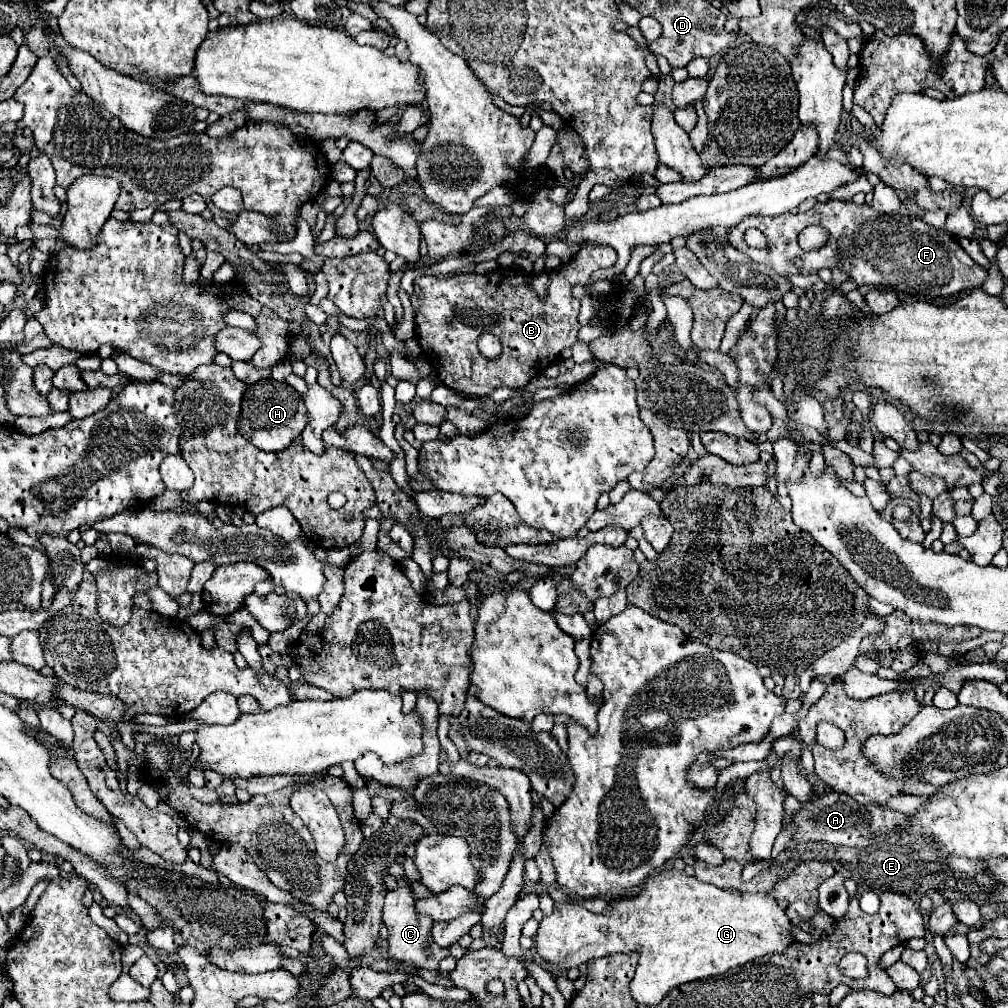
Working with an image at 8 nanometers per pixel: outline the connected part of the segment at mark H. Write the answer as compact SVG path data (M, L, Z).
M233 362L233 372L245 384L241 414L237 420L241 436L265 452L285 450L307 424L307 408L303 404L303 396L289 384L273 380L271 368L253 368L247 362Z

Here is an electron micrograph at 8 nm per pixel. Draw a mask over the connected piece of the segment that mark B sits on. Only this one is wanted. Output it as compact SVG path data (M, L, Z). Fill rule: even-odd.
M579 248L579 252L567 264L561 264L555 270L547 270L549 286L547 286L545 302L537 298L531 284L531 274L525 274L519 268L499 266L489 274L455 274L449 278L421 276L417 278L417 286L421 292L419 292L419 308L415 310L415 328L417 328L417 340L423 350L423 356L431 364L437 378L451 390L461 392L463 396L483 398L491 390L501 386L521 388L531 378L539 376L539 372L555 364L563 348L571 348L575 342L579 342L577 332L581 330L581 324L577 316L579 316L581 300L577 300L571 294L571 288L577 284L585 286L591 280L591 274L595 270L609 268L615 264L615 260L617 260L617 252L613 252L613 248ZM485 332L495 334L503 344L503 354L495 360L483 358L477 350L477 338Z

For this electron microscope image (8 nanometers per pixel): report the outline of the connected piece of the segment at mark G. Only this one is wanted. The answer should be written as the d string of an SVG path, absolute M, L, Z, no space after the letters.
M667 868L655 872L643 886L643 890L631 898L613 900L605 914L593 914L577 902L555 902L551 914L545 914L537 930L537 950L543 960L553 962L561 970L577 968L591 958L601 958L615 952L639 950L639 966L635 978L629 984L633 998L641 1004L659 1004L669 990L683 982L703 980L737 968L755 958L769 954L781 954L793 944L793 924L777 900L765 892L731 892L721 890L713 884L703 884L695 876L687 876L681 870Z

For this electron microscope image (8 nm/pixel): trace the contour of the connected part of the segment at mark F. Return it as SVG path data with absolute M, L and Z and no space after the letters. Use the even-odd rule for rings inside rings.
M841 200L817 204L815 208L803 214L797 212L781 216L749 216L729 232L729 244L745 252L751 260L769 266L779 276L793 276L797 268L793 270L791 260L799 256L805 264L805 270L843 266L857 286L873 284L887 290L905 292L909 296L919 296L925 300L947 298L971 288L981 288L987 280L987 270L977 266L959 246L959 242L955 242L945 232L935 230L927 222L913 220L903 214L879 214L873 212L869 204L855 206L851 202ZM809 224L823 226L829 232L829 240L819 250L805 252L801 250L797 238L801 230ZM749 226L759 228L767 236L767 250L749 248L745 244L743 234Z

